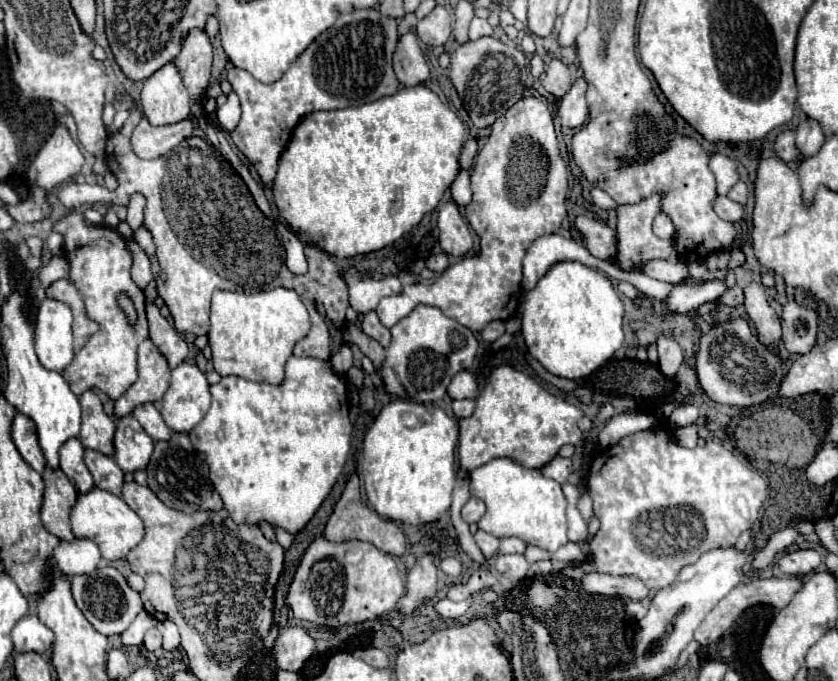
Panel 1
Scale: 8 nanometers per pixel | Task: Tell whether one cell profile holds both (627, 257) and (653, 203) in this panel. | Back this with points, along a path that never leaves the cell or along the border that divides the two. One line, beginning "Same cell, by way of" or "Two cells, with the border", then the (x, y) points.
Same cell, by way of (624, 232)

